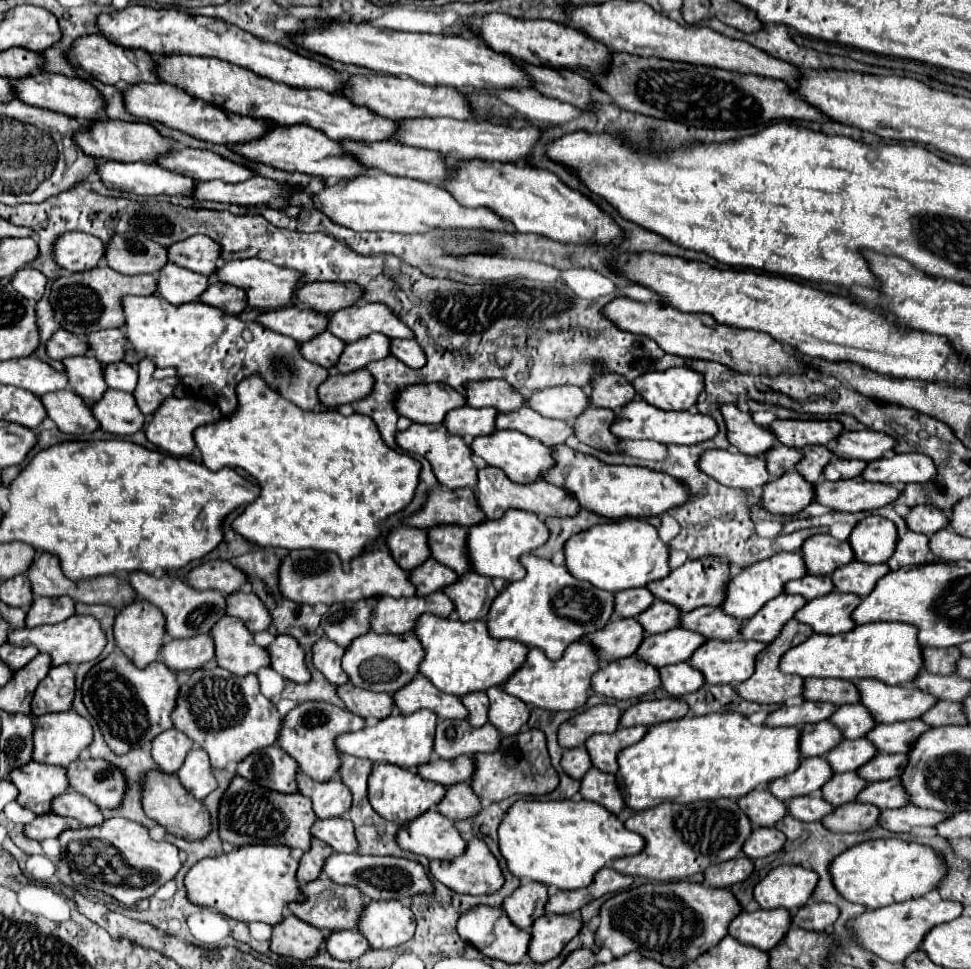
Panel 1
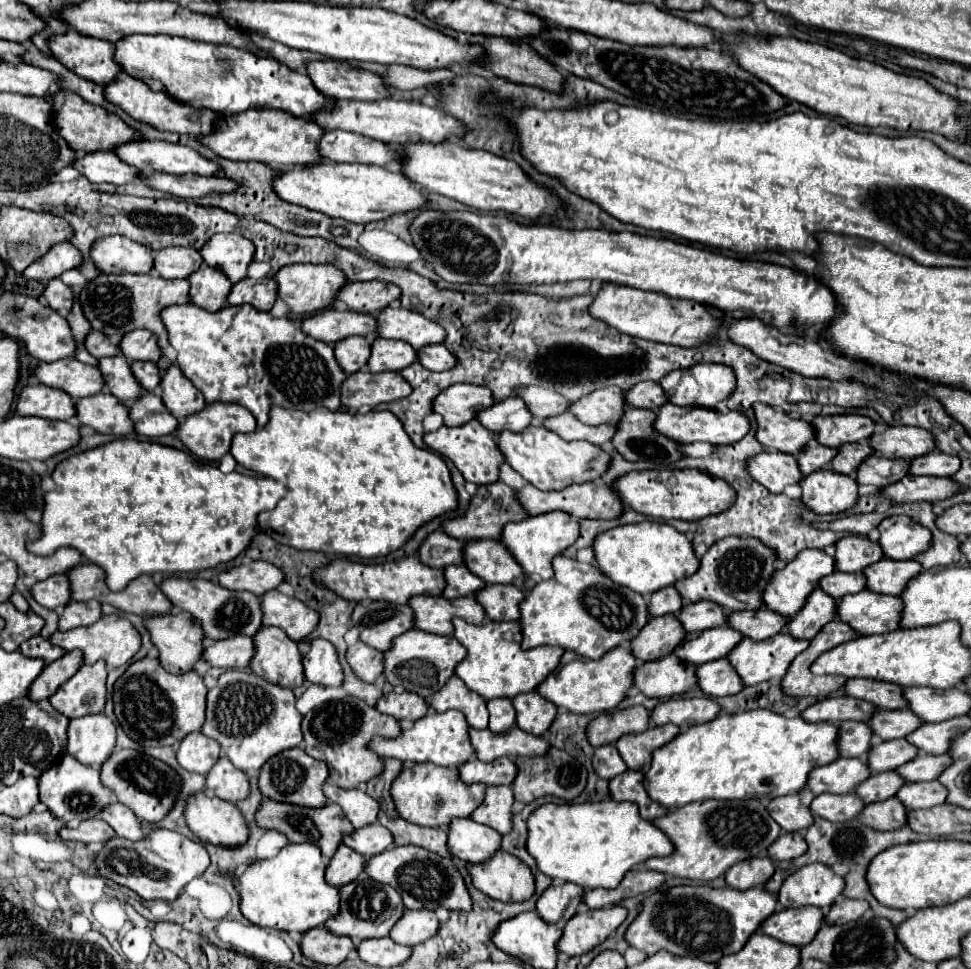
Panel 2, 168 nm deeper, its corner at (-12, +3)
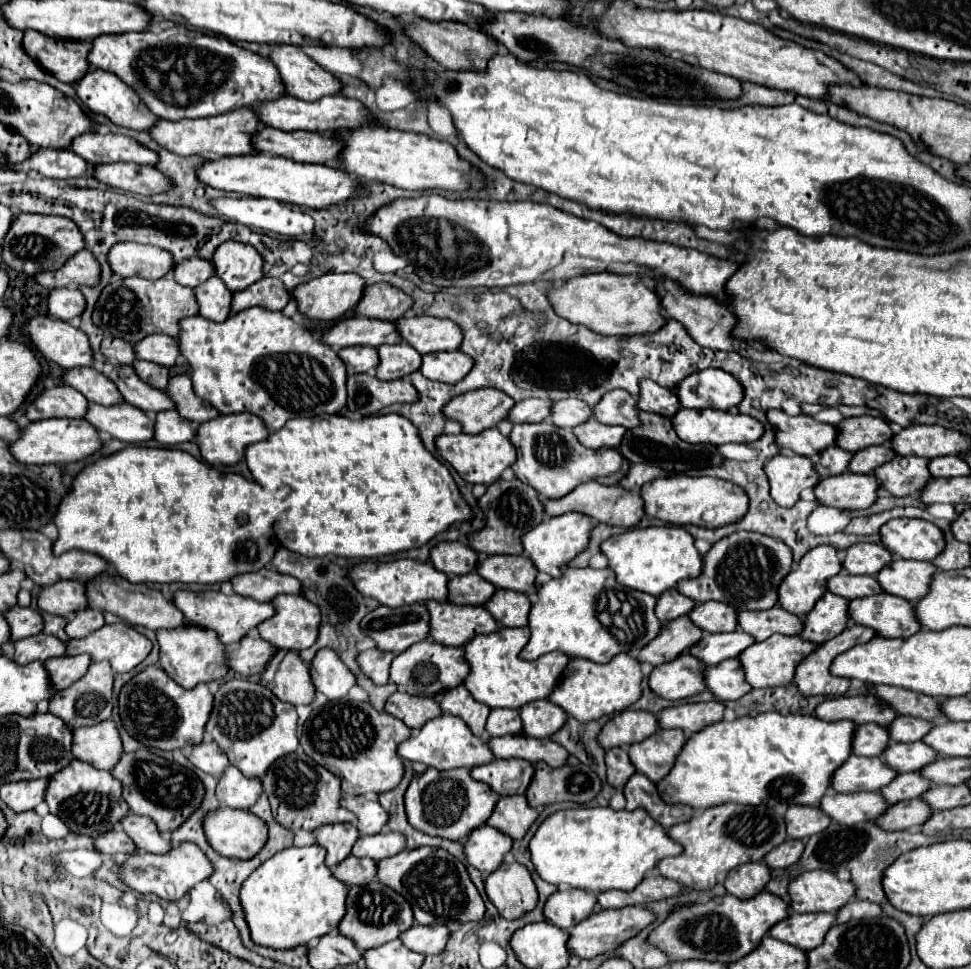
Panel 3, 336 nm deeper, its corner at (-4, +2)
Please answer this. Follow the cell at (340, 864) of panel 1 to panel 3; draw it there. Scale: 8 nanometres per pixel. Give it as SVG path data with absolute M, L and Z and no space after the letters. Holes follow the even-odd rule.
M440 848L404 850L392 858L378 862L378 880L408 898L414 918L422 926L448 924L448 922L480 922L486 914L486 904L468 876L466 866L450 852Z

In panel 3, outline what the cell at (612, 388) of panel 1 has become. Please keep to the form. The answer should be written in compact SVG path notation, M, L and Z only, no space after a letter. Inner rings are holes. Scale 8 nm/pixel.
M644 380L644 382L640 382L640 386L642 386L640 398L638 398L640 410L664 414L668 418L672 418L672 414L676 416L676 412L680 410L680 400L672 390L662 388L652 380Z

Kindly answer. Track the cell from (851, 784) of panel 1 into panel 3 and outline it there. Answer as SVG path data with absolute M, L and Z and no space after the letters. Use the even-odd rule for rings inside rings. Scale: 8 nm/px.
M898 774L894 782L890 782L890 786L884 786L882 796L890 802L902 802L902 800L912 800L912 798L920 798L928 788L932 786L930 780L926 780L920 774Z

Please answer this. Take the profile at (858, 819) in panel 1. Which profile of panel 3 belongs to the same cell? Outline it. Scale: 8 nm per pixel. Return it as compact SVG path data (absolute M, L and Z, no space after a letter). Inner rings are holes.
M916 798L892 804L888 812L876 820L876 824L880 824L884 830L908 830L912 826L922 826L930 816L932 808L922 798Z

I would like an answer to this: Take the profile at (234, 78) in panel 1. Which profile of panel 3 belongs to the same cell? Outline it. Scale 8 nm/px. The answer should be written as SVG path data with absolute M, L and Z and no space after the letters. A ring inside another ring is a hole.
M172 26L162 32L146 30L146 32L100 36L92 42L88 64L116 74L140 96L140 100L150 108L152 114L164 120L206 118L206 116L224 114L242 106L252 106L256 104L256 100L276 100L284 96L284 92L280 90L280 74L276 74L276 66L272 66L268 58L254 54L250 50L244 50L232 44L224 36L210 36L184 26Z

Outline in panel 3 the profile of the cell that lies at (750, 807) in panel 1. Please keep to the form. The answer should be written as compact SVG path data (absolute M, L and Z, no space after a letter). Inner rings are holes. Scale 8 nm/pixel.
M790 806L784 818L788 822L788 836L794 840L808 840L814 834L824 832L832 822L818 806Z

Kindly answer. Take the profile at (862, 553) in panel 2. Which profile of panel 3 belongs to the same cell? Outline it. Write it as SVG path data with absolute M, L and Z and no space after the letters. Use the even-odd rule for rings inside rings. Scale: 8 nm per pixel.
M856 544L846 550L844 570L850 574L876 576L892 560L894 556L884 544Z

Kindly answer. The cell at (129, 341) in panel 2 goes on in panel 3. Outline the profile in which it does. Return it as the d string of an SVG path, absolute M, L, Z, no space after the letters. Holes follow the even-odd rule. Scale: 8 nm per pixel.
M152 334L148 338L144 338L140 344L134 346L136 348L136 356L140 360L148 360L166 368L176 366L178 356L180 356L180 346L178 346L178 338L172 336L164 336L164 334Z

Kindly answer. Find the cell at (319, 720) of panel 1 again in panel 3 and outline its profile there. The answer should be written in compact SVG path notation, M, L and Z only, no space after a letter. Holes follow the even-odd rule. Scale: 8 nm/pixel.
M334 700L312 710L302 726L300 746L312 760L340 778L344 794L382 794L394 790L404 776L398 744L408 736L410 728L404 722L388 712L378 712L370 702Z

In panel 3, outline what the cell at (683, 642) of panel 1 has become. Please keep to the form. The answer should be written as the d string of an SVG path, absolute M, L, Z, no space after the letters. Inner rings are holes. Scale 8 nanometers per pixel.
M734 630L730 634L704 634L704 638L692 646L690 654L704 660L708 666L716 666L722 660L738 658L752 644L754 638L742 630Z

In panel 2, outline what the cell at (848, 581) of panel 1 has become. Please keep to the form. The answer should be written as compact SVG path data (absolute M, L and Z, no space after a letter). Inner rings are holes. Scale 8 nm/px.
M884 557L876 565L868 565L864 569L864 577L870 591L884 595L898 595L900 589L904 589L904 585L920 571L922 567L914 559L894 561Z

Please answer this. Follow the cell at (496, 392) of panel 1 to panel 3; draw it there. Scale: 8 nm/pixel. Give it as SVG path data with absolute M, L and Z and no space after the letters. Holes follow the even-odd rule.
M568 398L568 400L560 400L556 402L556 406L552 408L552 424L560 426L560 428L574 428L578 424L584 424L592 418L592 408L578 398Z

